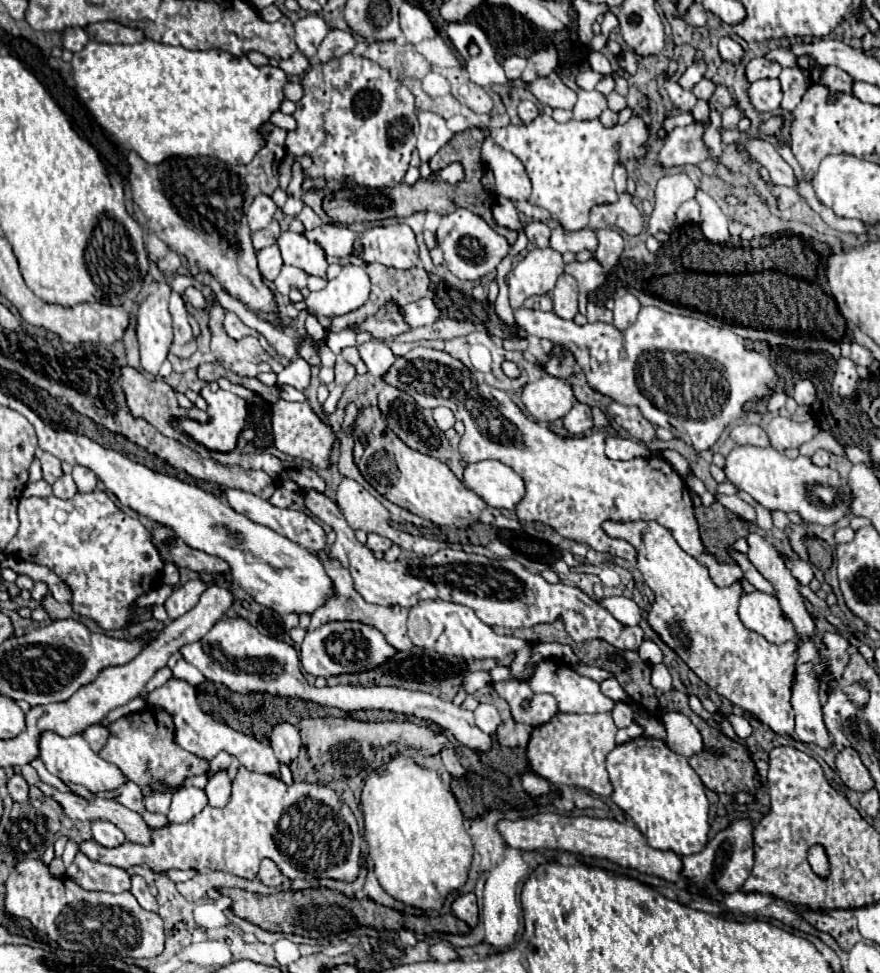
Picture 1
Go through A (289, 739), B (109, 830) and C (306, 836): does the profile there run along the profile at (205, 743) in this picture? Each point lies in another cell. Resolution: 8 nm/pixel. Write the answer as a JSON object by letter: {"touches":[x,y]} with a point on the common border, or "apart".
{"A":{"touches":[274,752]},"B":"apart","C":{"touches":[258,771]}}

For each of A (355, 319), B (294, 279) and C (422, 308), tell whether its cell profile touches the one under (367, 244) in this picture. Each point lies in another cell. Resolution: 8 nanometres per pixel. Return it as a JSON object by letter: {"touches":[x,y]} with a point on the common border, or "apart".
{"A":{"touches":[390,266]},"B":"apart","C":"apart"}

